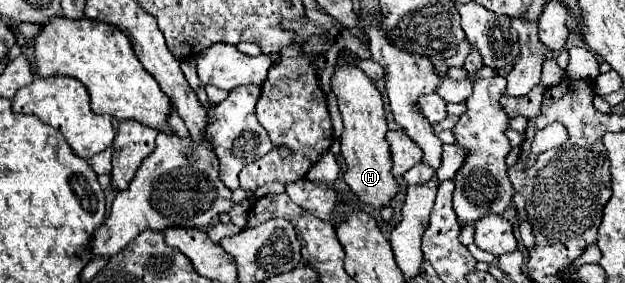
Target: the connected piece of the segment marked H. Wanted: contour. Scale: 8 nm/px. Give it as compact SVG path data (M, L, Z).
M352 64L336 66L334 78L332 78L332 90L338 96L340 114L344 120L344 132L340 136L342 156L346 160L344 182L348 184L350 192L366 206L374 210L384 208L398 194L400 186L392 176L392 158L390 158L390 148L386 142L388 128L386 128L382 96L378 88L374 86L374 82L360 68Z

